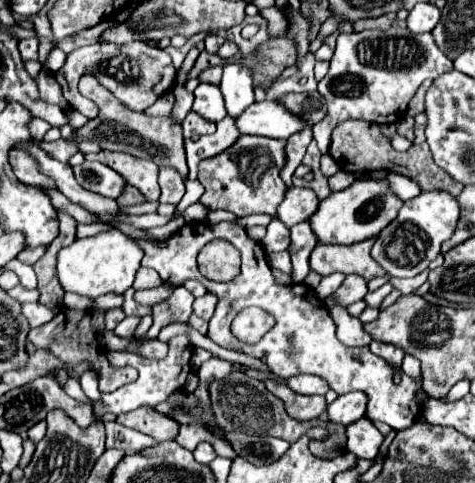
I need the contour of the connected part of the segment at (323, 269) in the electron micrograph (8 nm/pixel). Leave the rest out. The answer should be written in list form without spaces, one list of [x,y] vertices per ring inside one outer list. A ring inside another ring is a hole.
[[[368,239],[346,247],[318,243],[310,255],[310,269],[320,277],[336,271],[346,275],[356,273],[366,281],[370,281],[372,277],[384,277],[384,269],[380,269],[380,265],[376,265],[376,261],[372,261],[370,257],[372,241],[374,239]]]

